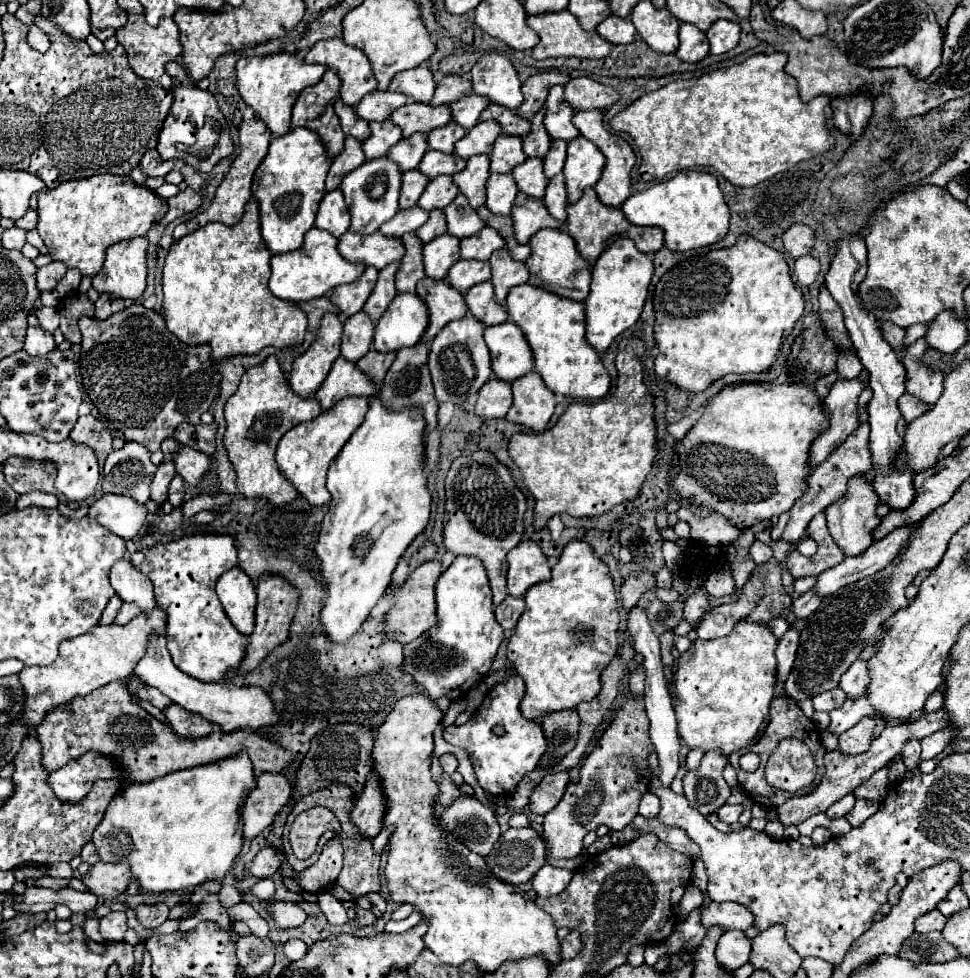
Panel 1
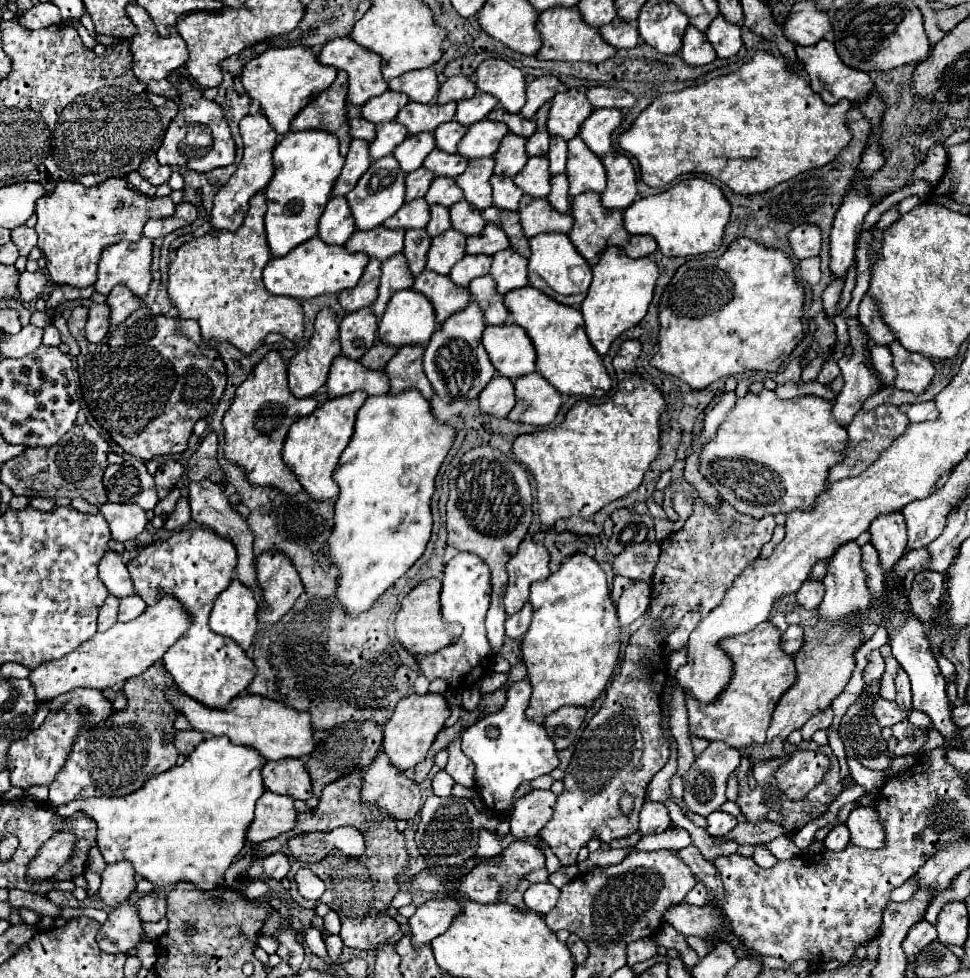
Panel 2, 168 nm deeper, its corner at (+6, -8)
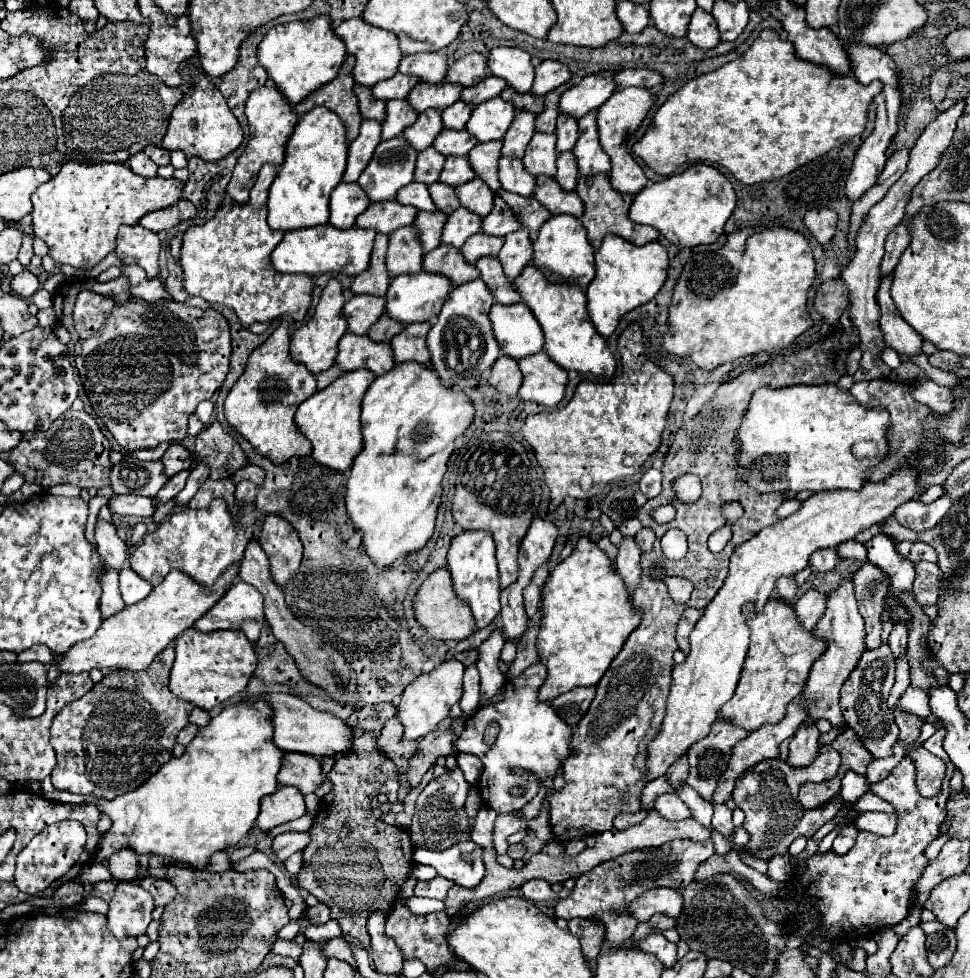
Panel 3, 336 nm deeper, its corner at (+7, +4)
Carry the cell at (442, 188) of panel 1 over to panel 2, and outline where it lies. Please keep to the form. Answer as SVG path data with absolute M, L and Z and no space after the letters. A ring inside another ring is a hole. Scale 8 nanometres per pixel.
M438 176L434 178L428 194L424 196L426 202L432 206L432 204L442 204L442 206L452 206L454 202L460 202L464 198L464 192L456 186L454 178L448 178L448 176Z

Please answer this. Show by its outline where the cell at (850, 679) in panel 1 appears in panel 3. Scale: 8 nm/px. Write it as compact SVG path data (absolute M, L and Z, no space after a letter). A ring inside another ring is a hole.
M865 562L857 572L853 582L857 584L859 612L865 620L865 648L875 650L881 646L881 600L885 598L885 576Z

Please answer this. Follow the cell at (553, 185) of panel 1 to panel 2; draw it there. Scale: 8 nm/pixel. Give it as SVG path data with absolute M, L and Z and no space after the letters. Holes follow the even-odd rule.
M558 174L550 178L552 192L548 196L548 202L558 210L558 212L570 212L570 194L568 194L568 176Z

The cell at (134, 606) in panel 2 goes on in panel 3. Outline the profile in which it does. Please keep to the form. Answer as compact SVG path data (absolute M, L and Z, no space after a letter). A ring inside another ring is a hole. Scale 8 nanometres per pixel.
M125 566L121 572L119 572L119 586L121 586L121 594L123 594L123 600L127 606L131 604L137 604L141 602L145 596L149 596L149 592L153 590L149 582L145 582L143 578L139 578L129 566Z

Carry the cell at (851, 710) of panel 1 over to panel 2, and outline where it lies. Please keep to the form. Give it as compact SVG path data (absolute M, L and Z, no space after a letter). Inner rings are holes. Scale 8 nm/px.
M876 698L874 716L876 716L878 724L882 724L882 728L884 728L884 726L898 724L898 720L906 720L908 712L902 712L902 708L898 708L896 702L888 702L884 698Z

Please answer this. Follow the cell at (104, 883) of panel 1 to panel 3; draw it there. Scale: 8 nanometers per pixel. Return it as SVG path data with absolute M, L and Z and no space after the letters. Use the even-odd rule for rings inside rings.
M131 848L115 852L107 860L107 870L113 874L113 880L117 880L117 882L131 882L139 874L137 854Z

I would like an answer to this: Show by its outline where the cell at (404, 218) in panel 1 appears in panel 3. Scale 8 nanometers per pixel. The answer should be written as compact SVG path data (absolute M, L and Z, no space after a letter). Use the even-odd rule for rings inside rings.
M411 182L405 188L401 188L401 192L397 194L397 202L415 206L417 210L427 210L427 212L437 210L431 196L429 196L429 192L427 192L427 186L419 184L419 182Z

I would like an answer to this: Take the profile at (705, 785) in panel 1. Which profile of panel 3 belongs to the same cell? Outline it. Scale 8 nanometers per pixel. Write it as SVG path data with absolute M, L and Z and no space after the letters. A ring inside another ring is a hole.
M717 720L711 726L711 732L689 748L687 784L691 788L695 788L701 794L701 798L705 798L707 802L711 802L711 798L715 794L717 782L727 768L733 746L739 740L743 740L747 734L749 732L743 728Z

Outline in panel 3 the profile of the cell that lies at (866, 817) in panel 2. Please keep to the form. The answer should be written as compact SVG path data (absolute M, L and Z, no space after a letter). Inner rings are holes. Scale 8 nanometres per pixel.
M863 812L855 818L857 830L873 832L877 836L891 836L897 826L895 814L883 814L883 812Z

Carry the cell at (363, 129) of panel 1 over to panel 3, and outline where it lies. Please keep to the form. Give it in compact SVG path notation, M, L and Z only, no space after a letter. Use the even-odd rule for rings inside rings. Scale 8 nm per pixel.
M357 84L353 88L353 92L359 98L359 108L361 108L363 118L371 118L371 120L377 120L377 122L385 120L385 102L383 100L373 100L371 88L365 88L365 86Z

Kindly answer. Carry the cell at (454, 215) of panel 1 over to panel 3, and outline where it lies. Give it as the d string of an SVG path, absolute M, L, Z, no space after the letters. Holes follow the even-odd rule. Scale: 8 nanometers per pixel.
M471 180L455 188L455 194L463 208L475 212L477 216L485 216L493 208L493 192L487 188L483 180Z

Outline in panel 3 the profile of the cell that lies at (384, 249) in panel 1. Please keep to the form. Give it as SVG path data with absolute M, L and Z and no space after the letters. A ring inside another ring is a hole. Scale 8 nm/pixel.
M395 200L389 204L369 204L369 208L357 216L355 226L357 228L371 228L379 234L391 234L403 226L409 226L413 222L413 216L417 216L419 210L401 206Z

